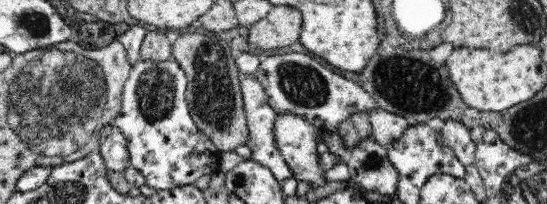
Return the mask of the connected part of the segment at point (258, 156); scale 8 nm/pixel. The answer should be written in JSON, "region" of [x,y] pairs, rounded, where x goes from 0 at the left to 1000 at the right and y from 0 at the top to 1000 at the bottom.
{"region":[[[441,373],[439,397],[455,632],[450,711],[459,735],[461,784],[495,833],[508,887],[532,873],[532,828],[525,814],[514,740],[506,725],[506,701],[503,701],[501,598],[508,549],[490,505],[481,417],[466,373]]]}

